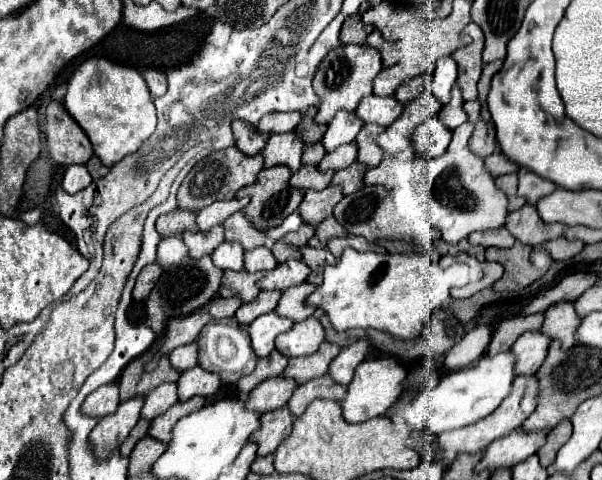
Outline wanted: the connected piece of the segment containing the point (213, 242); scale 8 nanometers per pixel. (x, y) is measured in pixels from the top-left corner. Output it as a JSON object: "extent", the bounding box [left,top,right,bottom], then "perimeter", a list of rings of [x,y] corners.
{"extent":[180,225,224,259],"perimeter":[[[220,225],[212,227],[208,233],[190,233],[188,231],[188,233],[182,233],[180,237],[182,237],[184,245],[188,247],[188,257],[192,257],[192,259],[210,255],[224,241]]]}

